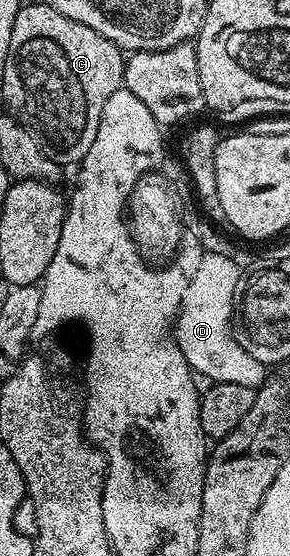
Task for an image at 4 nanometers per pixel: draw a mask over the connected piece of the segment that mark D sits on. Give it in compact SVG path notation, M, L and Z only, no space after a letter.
M205 251L204 257L198 262L198 270L194 270L194 278L186 286L186 294L180 303L179 313L174 321L174 339L182 350L186 362L192 367L193 373L205 376L205 381L234 382L238 386L259 388L266 379L266 366L258 362L258 358L250 358L242 346L232 336L232 307L234 306L234 290L242 275L241 265L236 265L224 252Z

